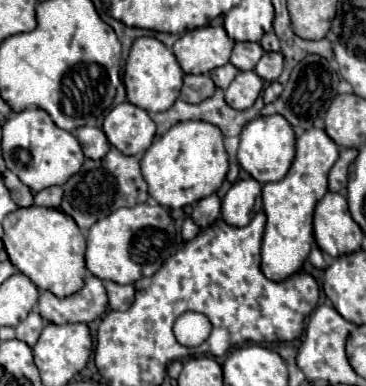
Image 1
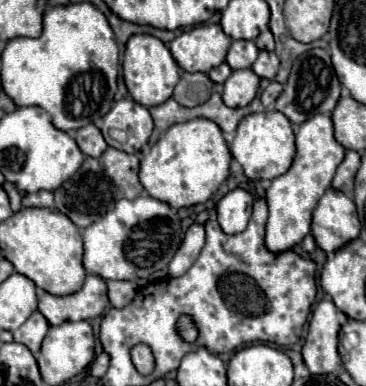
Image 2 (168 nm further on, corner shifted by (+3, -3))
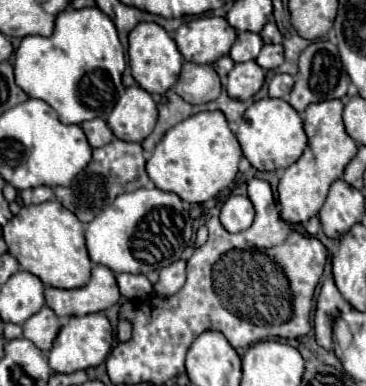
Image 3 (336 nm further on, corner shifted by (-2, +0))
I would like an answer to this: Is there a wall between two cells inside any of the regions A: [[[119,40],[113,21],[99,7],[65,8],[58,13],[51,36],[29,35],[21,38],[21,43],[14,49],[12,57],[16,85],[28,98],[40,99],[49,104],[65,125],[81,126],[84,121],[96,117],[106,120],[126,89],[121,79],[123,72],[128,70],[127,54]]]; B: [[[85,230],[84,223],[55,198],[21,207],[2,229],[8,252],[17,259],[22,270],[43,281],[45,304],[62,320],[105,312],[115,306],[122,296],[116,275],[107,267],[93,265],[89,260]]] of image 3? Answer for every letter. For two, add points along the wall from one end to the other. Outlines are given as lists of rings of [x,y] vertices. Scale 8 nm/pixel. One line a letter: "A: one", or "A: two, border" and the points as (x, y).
A: one
B: two, border (93, 265), (88, 280), (80, 287), (59, 288), (49, 285), (44, 286)

